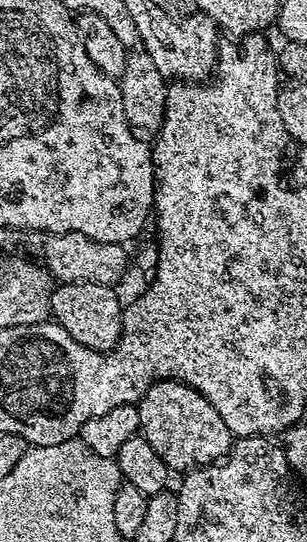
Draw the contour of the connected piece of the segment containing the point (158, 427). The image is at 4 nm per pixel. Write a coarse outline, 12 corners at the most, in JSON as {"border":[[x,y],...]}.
{"border":[[167,380],[137,403],[140,434],[171,472],[213,466],[228,424],[199,390]]}

